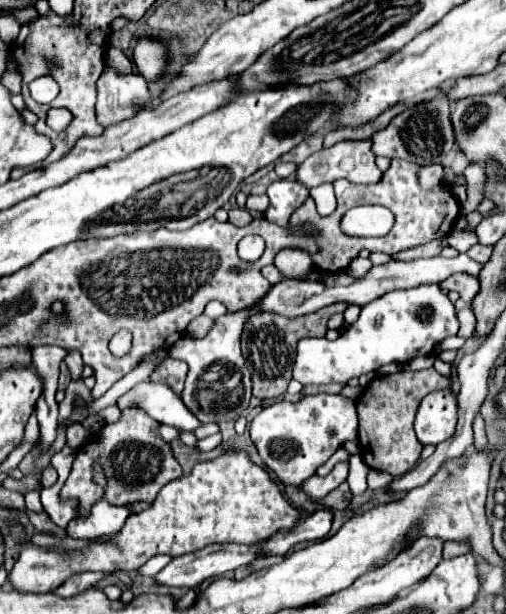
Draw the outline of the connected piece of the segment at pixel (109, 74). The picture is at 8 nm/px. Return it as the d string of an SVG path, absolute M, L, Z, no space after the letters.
M112 66L104 68L96 88L98 88L96 116L104 128L134 116L138 110L134 108L132 100L136 98L150 100L146 80L140 74L136 72L118 74L118 70Z

